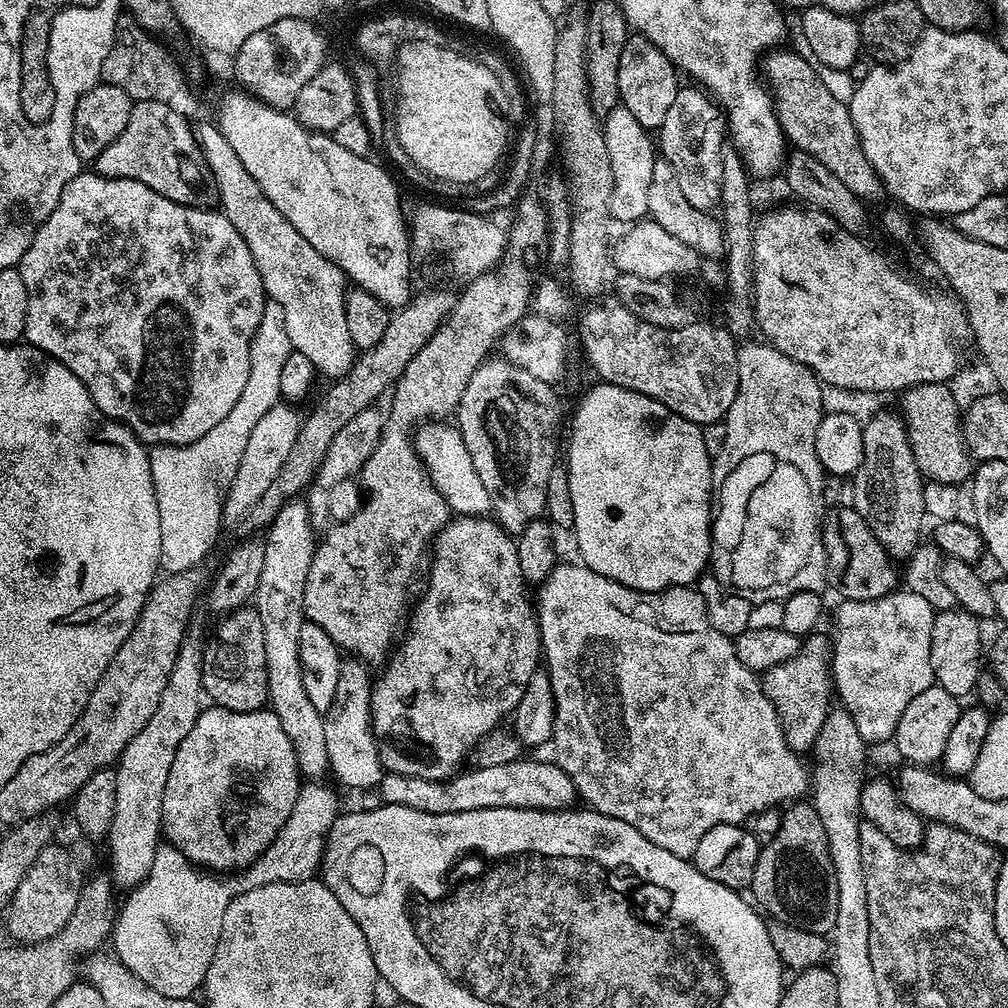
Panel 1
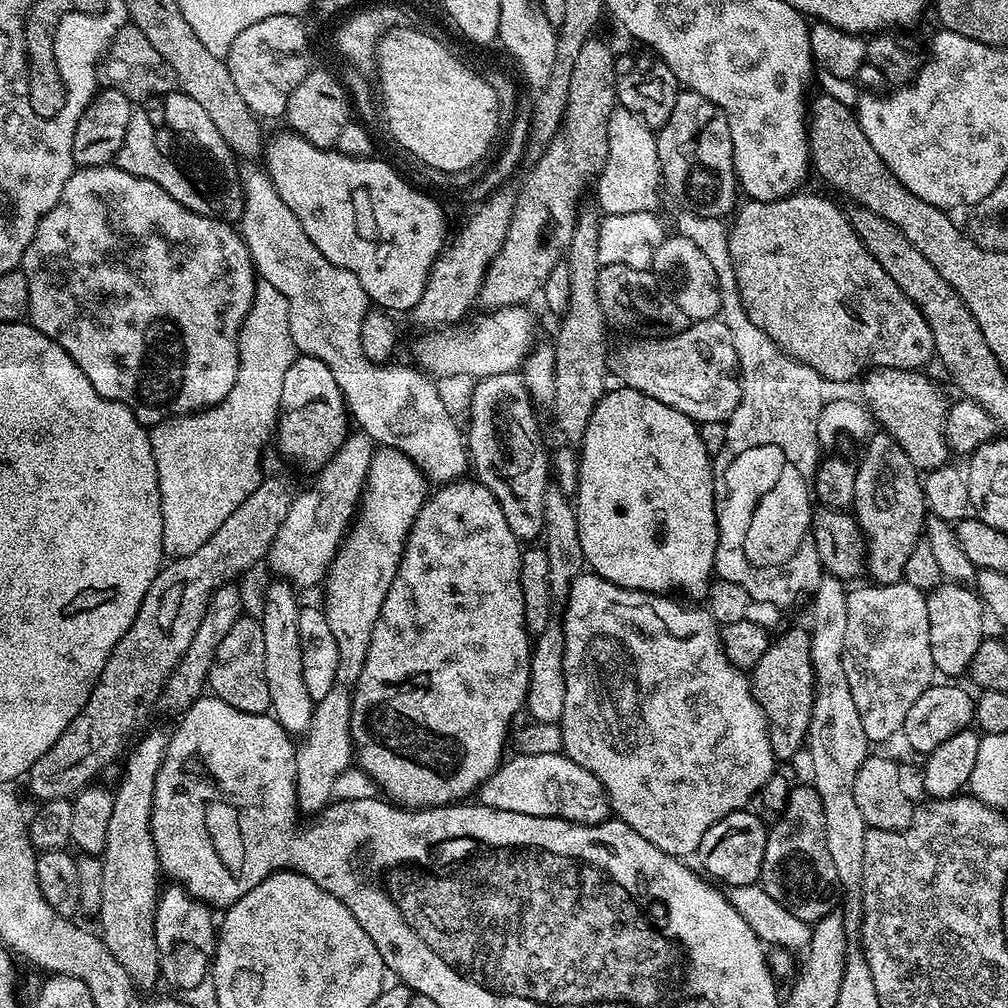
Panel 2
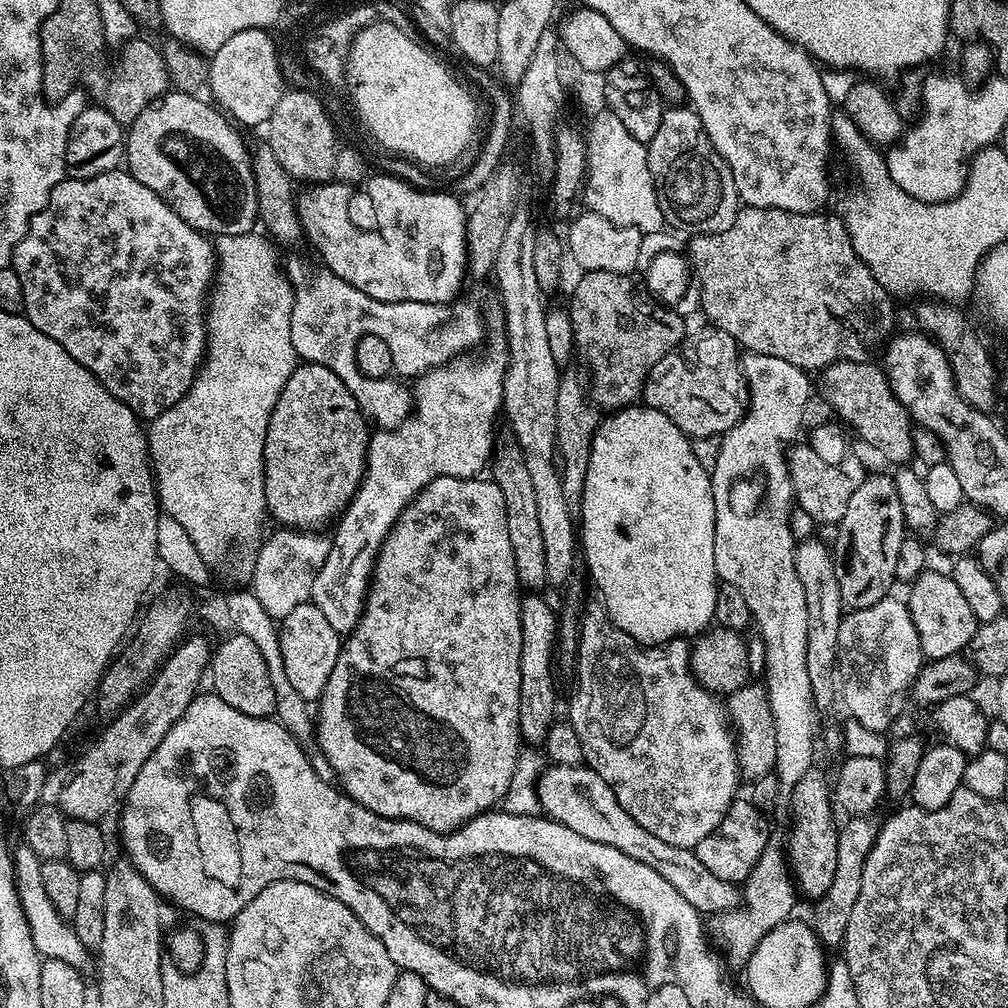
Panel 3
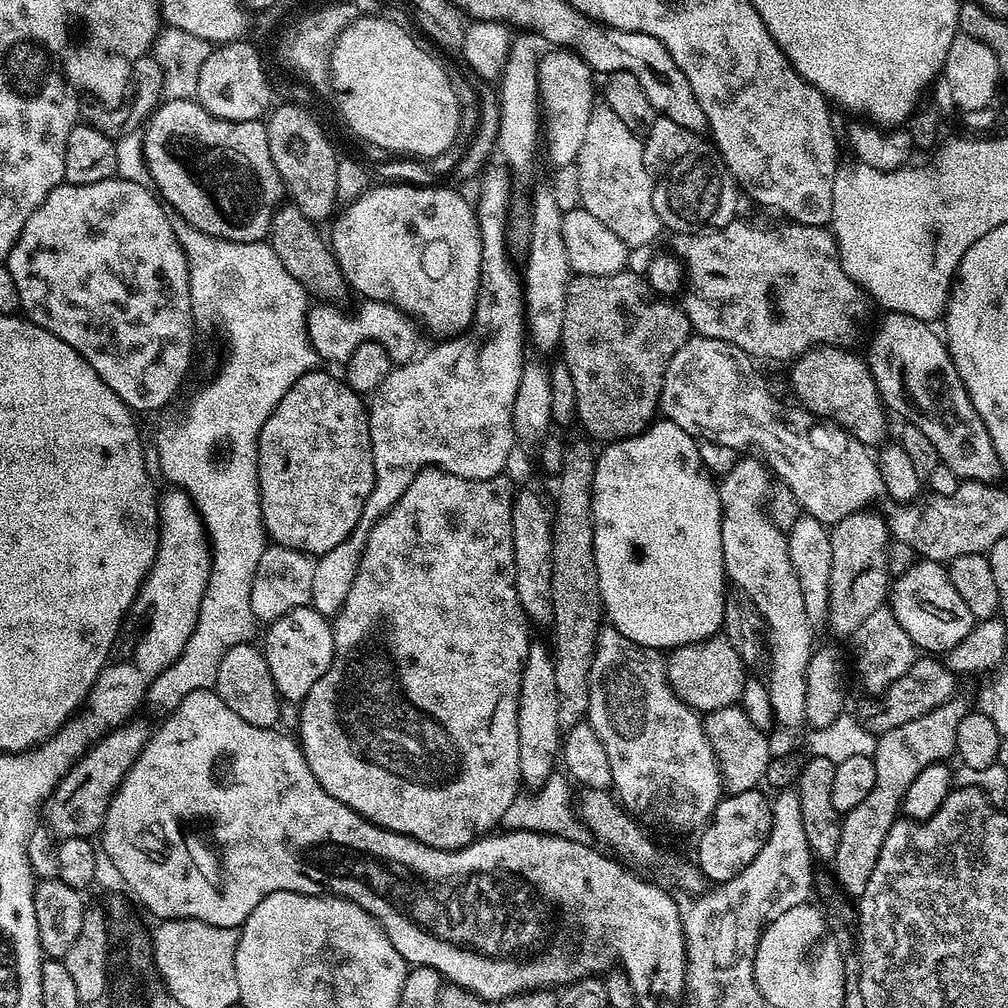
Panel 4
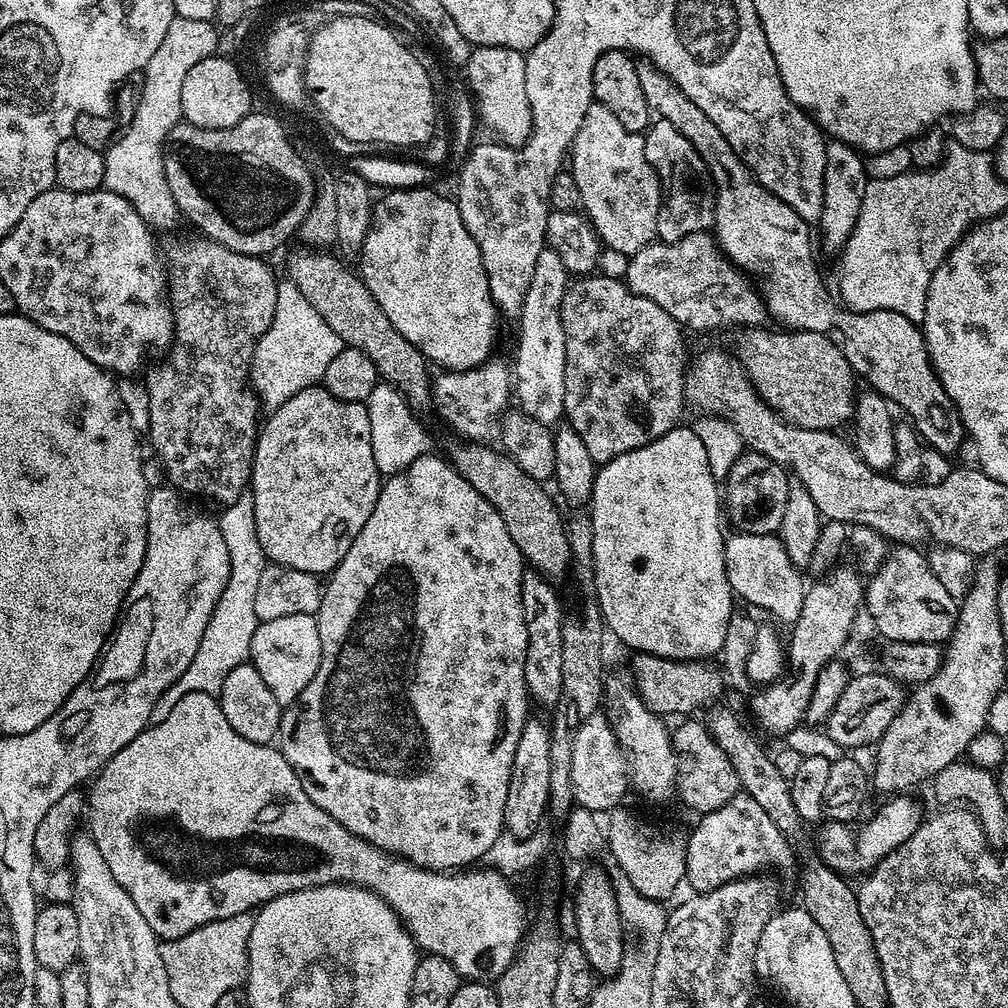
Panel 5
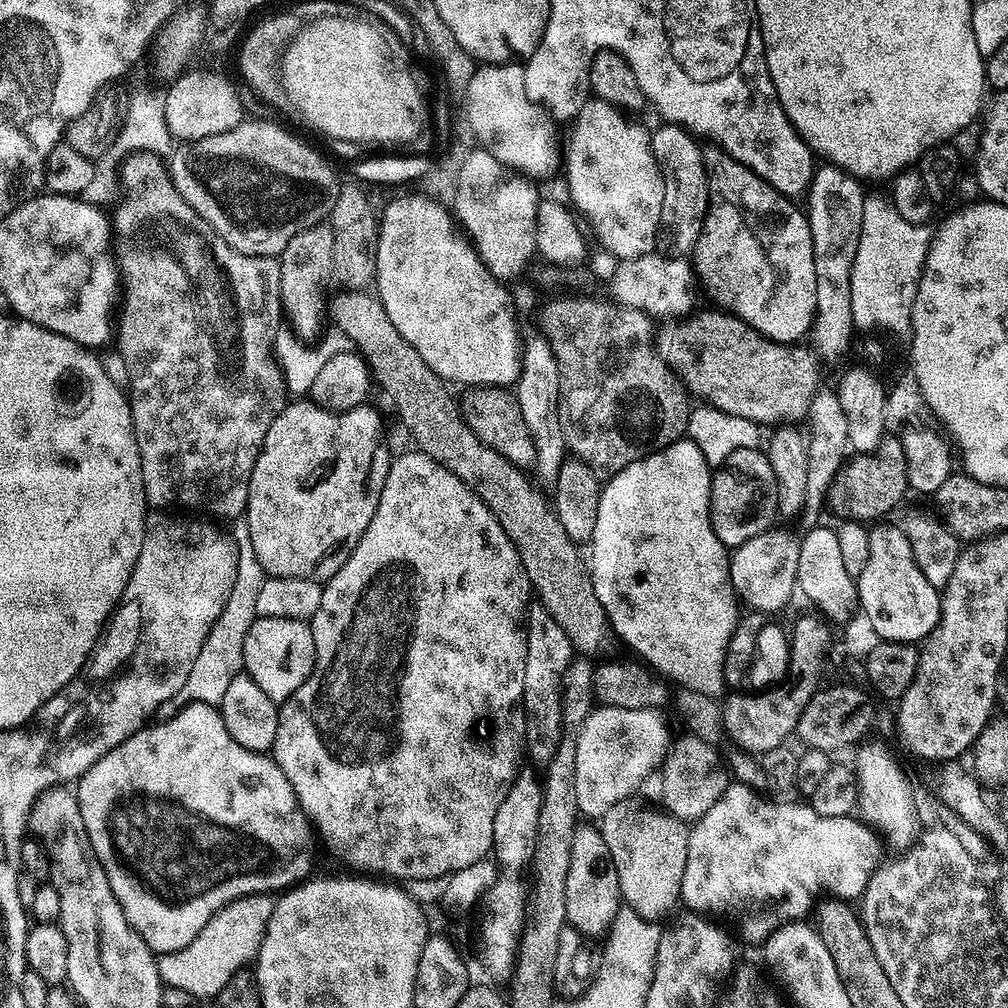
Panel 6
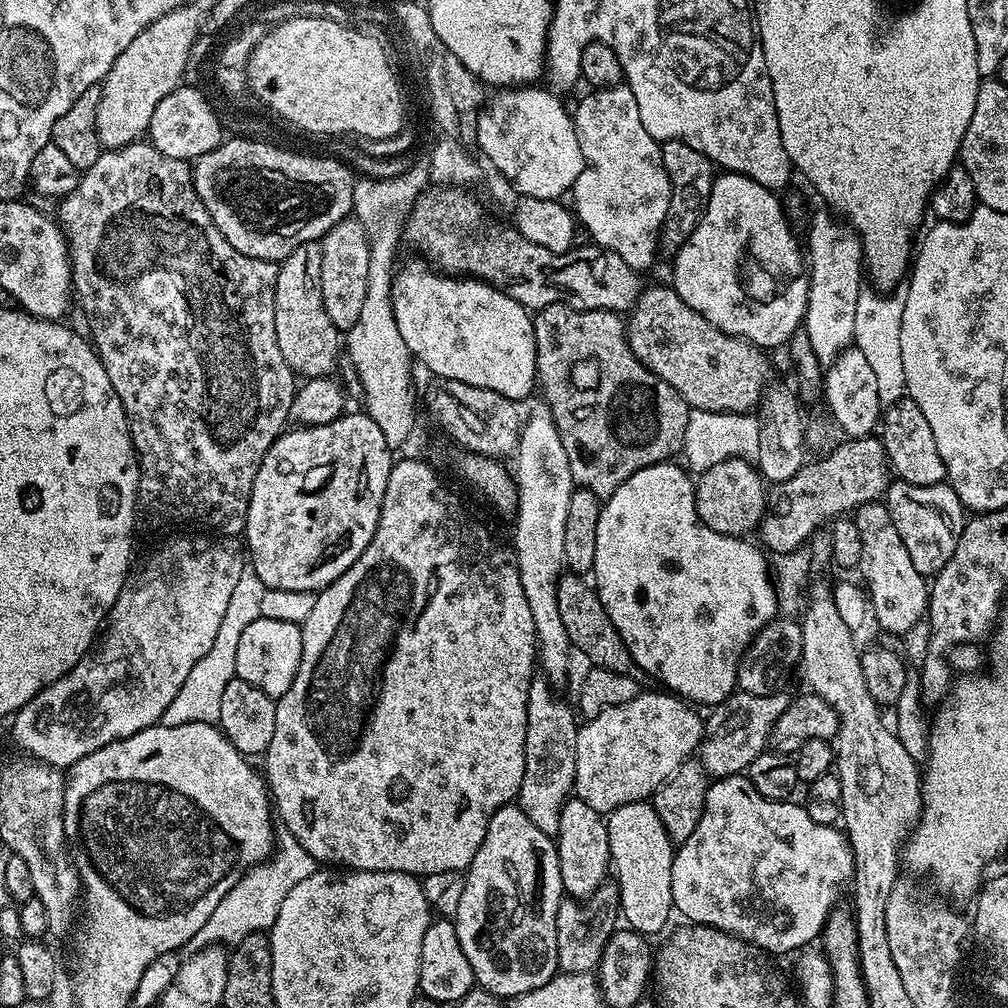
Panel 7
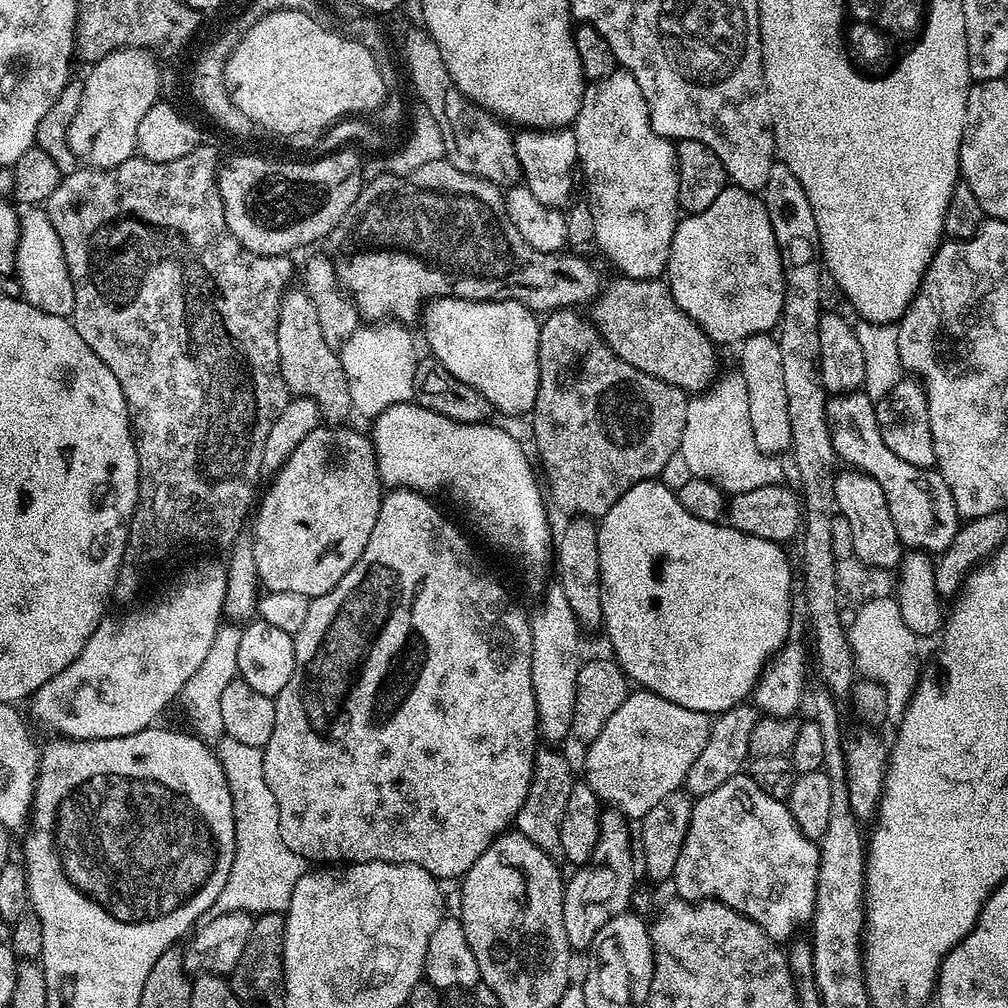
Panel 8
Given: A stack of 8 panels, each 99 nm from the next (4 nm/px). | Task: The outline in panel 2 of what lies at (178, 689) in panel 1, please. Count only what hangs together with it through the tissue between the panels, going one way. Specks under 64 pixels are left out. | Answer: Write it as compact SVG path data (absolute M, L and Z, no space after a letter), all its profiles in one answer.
M152 732L136 744L124 764L124 777L114 788L110 830L102 853L102 894L100 895L100 928L110 954L118 960L137 989L152 988L161 979L158 954L158 917L156 902L161 891L162 873L154 850L154 782L164 761L169 733Z

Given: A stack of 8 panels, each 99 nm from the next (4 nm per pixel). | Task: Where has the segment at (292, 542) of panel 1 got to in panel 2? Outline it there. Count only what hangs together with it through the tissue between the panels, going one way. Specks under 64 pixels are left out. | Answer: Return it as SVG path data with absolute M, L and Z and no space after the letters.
M283 580L270 585L264 596L262 614L259 615L265 643L266 684L269 687L271 713L289 735L298 736L306 732L312 720L315 701L306 690L302 673L301 635L298 634L300 602L297 602L295 589Z

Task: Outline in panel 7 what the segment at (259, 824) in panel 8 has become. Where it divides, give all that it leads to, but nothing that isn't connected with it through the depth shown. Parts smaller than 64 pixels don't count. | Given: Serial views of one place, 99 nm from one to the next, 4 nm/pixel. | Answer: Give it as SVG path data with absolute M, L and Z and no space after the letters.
M289 839L288 844L279 845L278 851L271 858L264 861L263 864L255 864L253 868L248 869L244 876L218 902L214 914L206 918L206 926L194 934L191 947L207 948L209 944L219 944L221 946L234 946L240 940L244 940L250 934L255 932L267 933L274 926L278 918L278 910L282 910L282 901L302 878L310 878L318 870L318 862L313 856L304 851L304 847L297 840Z

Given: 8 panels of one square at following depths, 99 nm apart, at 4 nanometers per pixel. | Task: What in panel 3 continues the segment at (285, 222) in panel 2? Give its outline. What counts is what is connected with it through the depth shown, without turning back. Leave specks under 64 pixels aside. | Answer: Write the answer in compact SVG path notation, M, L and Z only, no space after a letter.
M292 256L288 262L285 261L284 273L291 282L292 290L295 294L295 304L291 312L291 342L295 348L299 359L311 364L326 366L333 370L342 382L354 394L358 406L364 412L369 421L377 420L381 429L396 428L413 411L414 398L410 393L410 388L404 384L399 384L396 378L366 378L358 370L357 346L364 336L377 336L379 332L384 332L384 320L388 316L436 316L438 312L444 312L444 304L422 303L422 302L382 302L380 299L370 298L362 290L358 290L352 283L339 278L333 271L323 264L312 264L306 262L300 256Z

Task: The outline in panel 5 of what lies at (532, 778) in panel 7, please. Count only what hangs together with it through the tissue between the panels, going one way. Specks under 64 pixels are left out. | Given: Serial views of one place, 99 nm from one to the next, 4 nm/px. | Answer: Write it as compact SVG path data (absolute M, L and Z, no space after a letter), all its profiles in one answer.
M535 570L525 571L522 578L522 618L526 618L526 686L533 705L541 704L545 710L555 708L562 694L562 630L566 611L560 605L557 585Z

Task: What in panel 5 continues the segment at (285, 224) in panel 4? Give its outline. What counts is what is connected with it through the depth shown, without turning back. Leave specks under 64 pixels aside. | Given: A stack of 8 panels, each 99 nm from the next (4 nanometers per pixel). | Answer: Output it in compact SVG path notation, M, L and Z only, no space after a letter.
M297 247L297 252L288 256L287 279L322 314L326 326L338 334L345 346L362 350L370 362L374 362L376 375L381 381L393 384L403 394L405 400L413 406L428 404L432 398L433 377L428 377L429 361L398 330L394 330L394 322L386 318L386 310L378 306L374 294L355 271L352 272L343 264L345 261L339 255L331 256L328 250L309 250L307 247Z

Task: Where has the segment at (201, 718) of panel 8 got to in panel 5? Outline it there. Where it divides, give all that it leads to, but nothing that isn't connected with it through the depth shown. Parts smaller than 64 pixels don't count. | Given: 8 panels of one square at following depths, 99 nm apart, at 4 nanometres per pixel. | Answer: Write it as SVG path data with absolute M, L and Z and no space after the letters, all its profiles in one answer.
M245 494L223 509L218 516L218 523L226 540L226 550L230 550L230 582L226 582L226 590L222 590L222 598L218 598L218 606L214 606L214 614L210 614L210 622L206 622L206 634L202 634L202 642L198 642L198 654L194 654L194 662L186 666L186 674L174 682L154 702L154 710L150 710L149 724L166 722L170 710L182 697L191 692L219 693L222 682L226 682L226 674L234 670L234 666L245 663L251 657L250 642L254 638L254 630L258 623L254 612L254 594L257 593L258 582L266 565L266 557L258 542L258 530L254 526L254 510L252 497Z

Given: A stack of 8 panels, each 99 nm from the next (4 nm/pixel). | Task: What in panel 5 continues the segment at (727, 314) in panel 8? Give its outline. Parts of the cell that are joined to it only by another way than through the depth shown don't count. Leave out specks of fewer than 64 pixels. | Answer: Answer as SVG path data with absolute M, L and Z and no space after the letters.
M647 62L637 63L636 69L649 109L659 119L668 120L670 126L698 150L698 158L706 162L712 187L716 190L714 235L721 252L741 272L764 279L764 285L761 283L758 291L764 297L767 315L780 323L777 325L794 332L827 333L836 320L837 301L828 297L816 273L809 221L803 220L756 181L756 175L740 161L738 154L734 154L730 142L722 138L722 130L718 130L718 126L714 126L686 94L682 94L670 77Z

